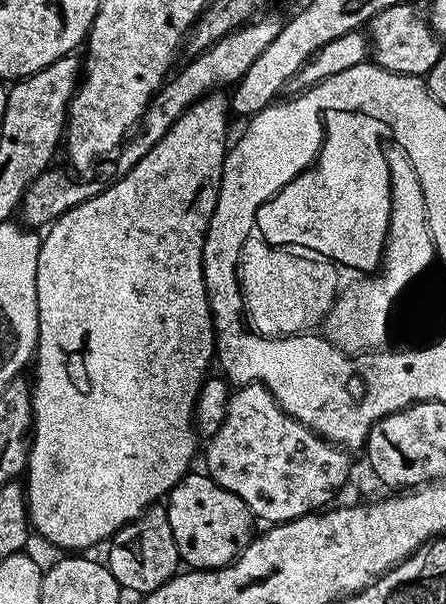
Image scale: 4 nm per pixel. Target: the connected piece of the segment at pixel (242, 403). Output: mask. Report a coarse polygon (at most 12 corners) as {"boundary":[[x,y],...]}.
{"boundary":[[261,384],[230,395],[207,475],[270,525],[324,509],[350,453]]}

